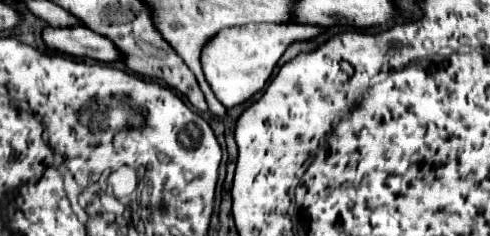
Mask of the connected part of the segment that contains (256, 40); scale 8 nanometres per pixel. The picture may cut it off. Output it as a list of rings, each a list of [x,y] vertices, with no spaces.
[[[251,23],[243,27],[231,27],[223,29],[217,37],[213,37],[203,53],[201,53],[201,63],[203,71],[207,77],[207,83],[211,85],[215,97],[227,107],[237,107],[249,101],[255,93],[263,89],[263,83],[271,77],[279,57],[297,41],[311,41],[313,37],[325,33],[325,27],[317,25],[305,25],[305,23],[283,23],[283,25],[273,25],[273,23]]]

